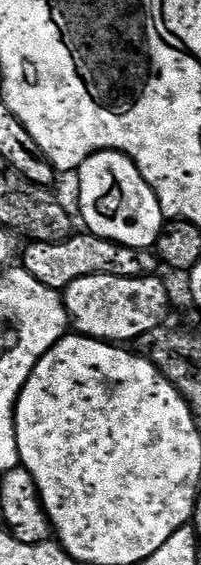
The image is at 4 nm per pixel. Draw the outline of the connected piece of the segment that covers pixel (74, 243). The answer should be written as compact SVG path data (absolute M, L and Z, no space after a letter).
M75 233L63 243L35 243L25 244L26 252L20 255L20 266L36 281L48 285L48 289L62 293L72 281L80 277L93 275L115 275L116 277L148 277L158 275L160 260L153 250L137 251L119 243L108 241L104 237L96 237L89 233Z

